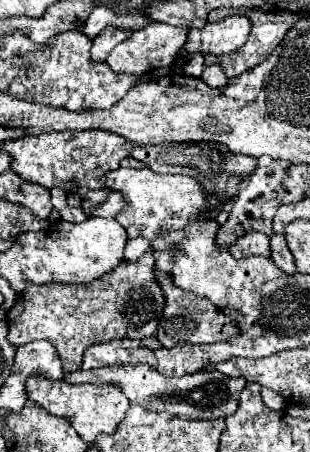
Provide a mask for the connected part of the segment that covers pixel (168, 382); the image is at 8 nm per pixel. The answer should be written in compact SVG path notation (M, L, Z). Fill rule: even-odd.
M146 364L138 366L104 366L96 370L76 370L64 374L68 384L116 384L132 404L142 404L150 412L166 412L182 420L208 420L226 418L238 410L240 392L246 388L246 380L230 378L222 372L194 372L180 378L166 378L160 372L150 370Z

